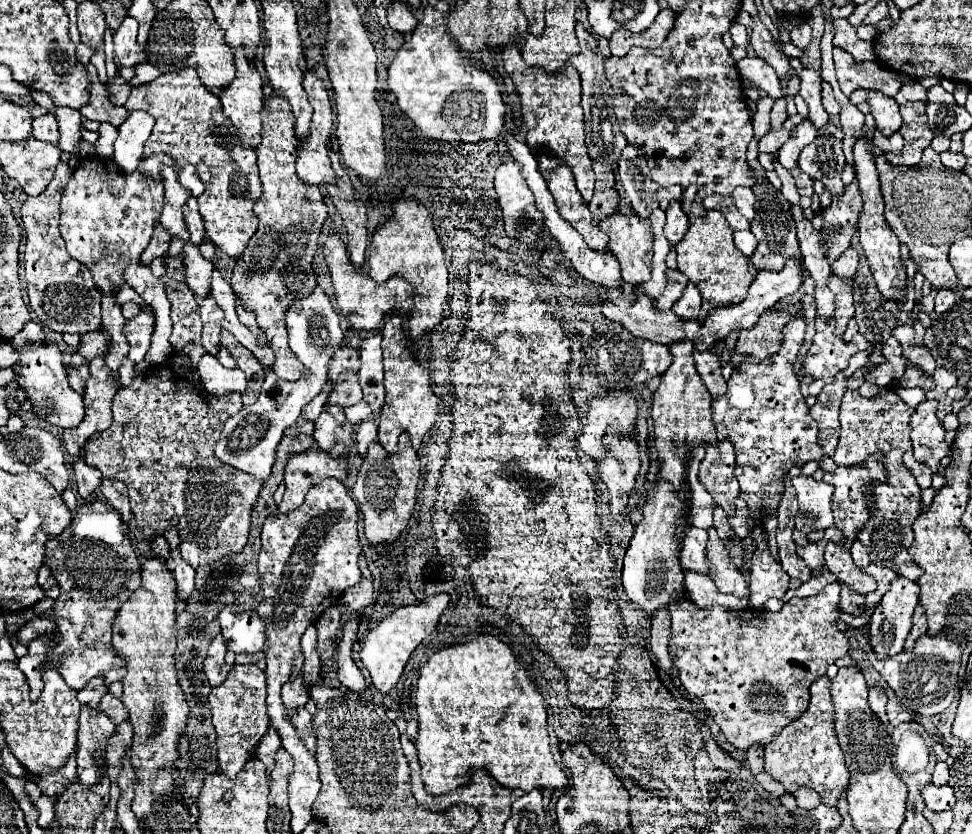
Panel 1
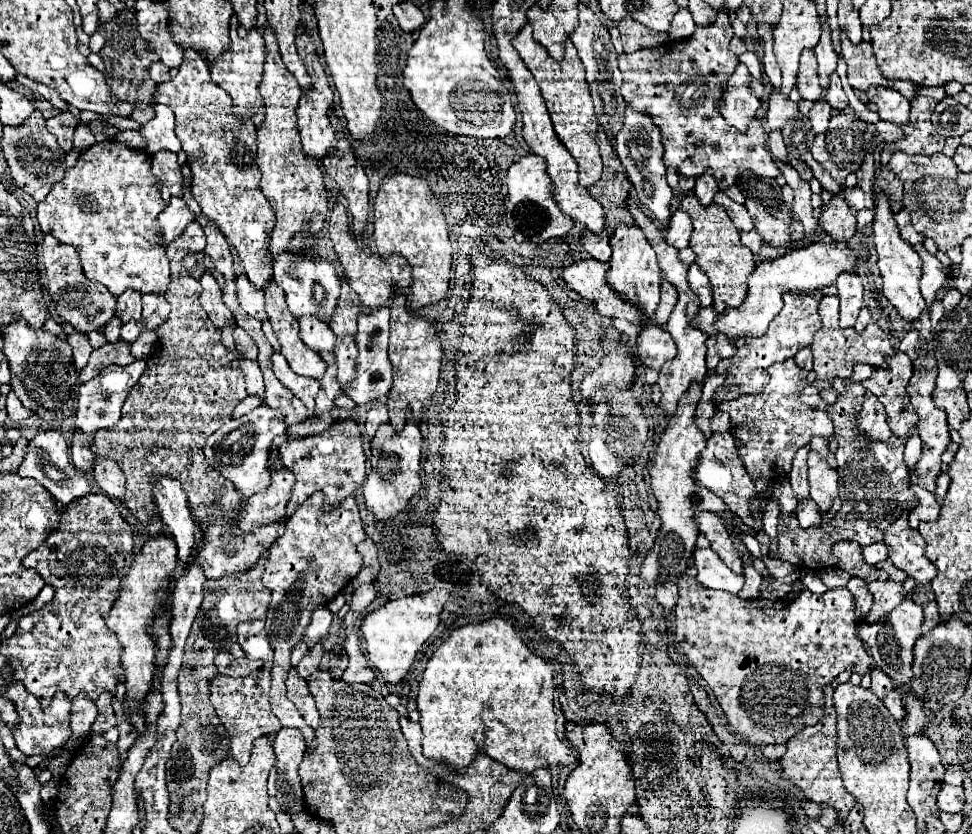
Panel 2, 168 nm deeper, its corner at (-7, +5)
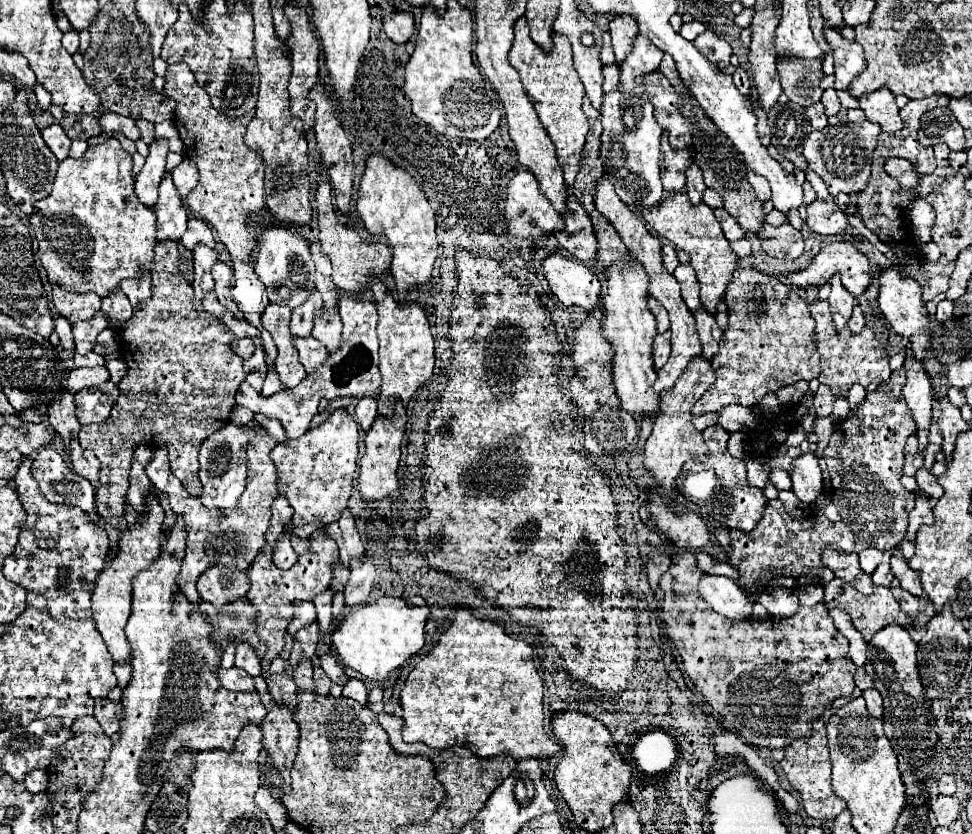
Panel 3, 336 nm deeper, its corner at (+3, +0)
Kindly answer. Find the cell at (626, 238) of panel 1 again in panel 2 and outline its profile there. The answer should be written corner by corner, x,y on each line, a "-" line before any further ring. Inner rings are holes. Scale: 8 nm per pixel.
619,224
611,234
611,248
613,256
609,260
611,264
609,282
613,290
619,290
623,298
631,298
631,302
635,302
649,320
659,304
659,286
661,286
661,268
657,264
657,254
653,246
649,244
649,240
645,238
643,230
637,224
633,226

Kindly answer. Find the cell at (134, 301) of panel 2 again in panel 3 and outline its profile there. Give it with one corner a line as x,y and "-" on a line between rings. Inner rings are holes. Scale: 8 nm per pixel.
111,291
101,303
101,311
109,317
111,329
115,329
115,331
117,331
117,327
123,327
129,321
129,317
133,315
133,307
123,291

